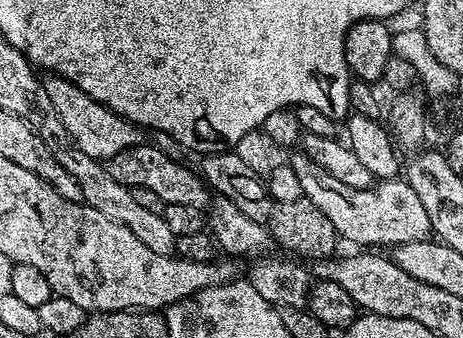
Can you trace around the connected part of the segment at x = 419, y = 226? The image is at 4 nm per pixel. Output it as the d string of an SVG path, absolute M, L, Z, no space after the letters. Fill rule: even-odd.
M296 151L289 157L289 163L293 171L297 171L297 179L301 179L303 196L325 214L329 223L333 223L336 234L342 240L344 237L352 241L355 247L394 247L424 240L431 233L429 215L425 215L425 207L421 199L417 199L417 191L413 191L406 179L383 179L370 189L358 189L345 187L341 179L333 179L329 171L310 161L302 151Z

